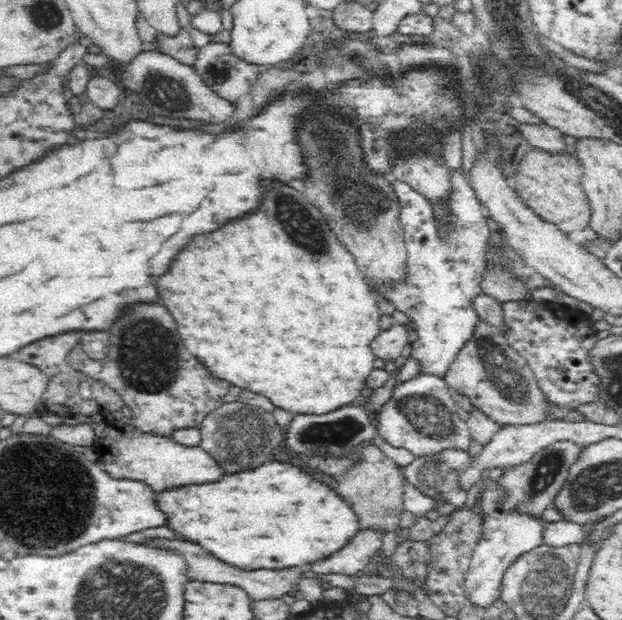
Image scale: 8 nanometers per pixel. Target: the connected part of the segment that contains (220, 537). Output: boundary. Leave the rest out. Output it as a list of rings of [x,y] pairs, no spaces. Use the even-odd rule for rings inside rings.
[[[270,462],[260,466],[260,470],[226,474],[220,480],[222,482],[158,492],[157,502],[170,518],[168,528],[176,530],[186,540],[204,546],[216,558],[238,568],[276,570],[292,569],[303,564],[312,565],[313,562],[324,561],[326,557],[332,557],[340,549],[344,549],[361,530],[353,506],[342,496],[338,496],[330,486],[314,480],[310,474],[292,464]]]

